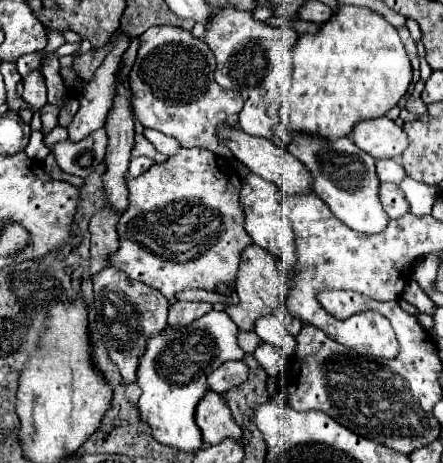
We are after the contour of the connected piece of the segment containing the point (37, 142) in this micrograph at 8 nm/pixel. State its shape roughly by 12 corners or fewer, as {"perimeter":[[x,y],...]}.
{"perimeter":[[32,130],[25,153],[31,160],[42,161],[50,150],[44,135]]}

